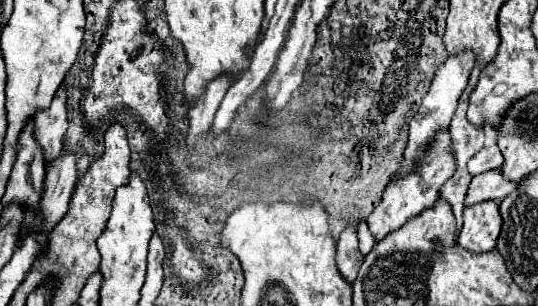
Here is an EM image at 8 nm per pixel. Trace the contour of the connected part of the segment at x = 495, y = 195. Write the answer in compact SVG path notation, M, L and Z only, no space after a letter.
M492 170L492 172L484 172L480 176L474 176L464 200L464 206L474 206L480 204L484 200L502 200L504 196L508 196L512 190L516 188L516 182L504 180L500 176L500 170Z

